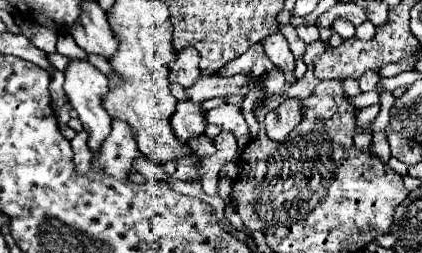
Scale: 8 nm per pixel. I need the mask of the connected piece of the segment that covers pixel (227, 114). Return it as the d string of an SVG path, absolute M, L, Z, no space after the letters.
M223 103L221 107L217 109L211 109L205 113L207 121L213 123L213 125L219 125L221 129L227 129L227 131L233 131L237 135L237 143L239 147L245 147L249 143L249 131L247 131L247 123L241 115L241 109L235 107L235 105L227 105Z

